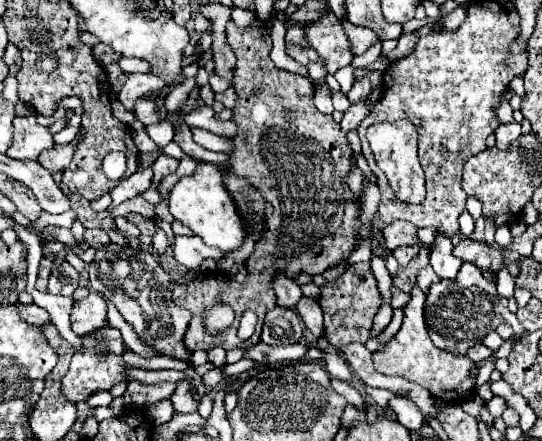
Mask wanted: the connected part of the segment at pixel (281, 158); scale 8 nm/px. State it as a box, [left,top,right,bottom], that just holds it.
[171,21,363,351]

